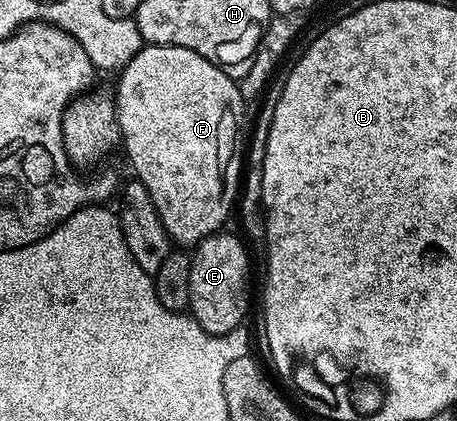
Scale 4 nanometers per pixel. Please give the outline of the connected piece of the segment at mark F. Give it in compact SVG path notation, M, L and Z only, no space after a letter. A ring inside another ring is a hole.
M145 44L124 68L120 69L117 80L117 92L115 91L115 103L117 105L117 125L121 131L121 144L123 152L129 155L129 164L133 167L132 175L141 181L143 186L151 194L151 202L155 202L155 210L159 210L159 216L163 222L170 241L177 246L196 246L208 236L222 231L229 220L229 211L234 211L235 201L239 196L239 181L243 176L243 160L237 157L237 131L241 128L241 89L238 81L229 76L218 64L212 64L207 58L203 58L195 50L187 50L183 46L159 46L158 44Z

